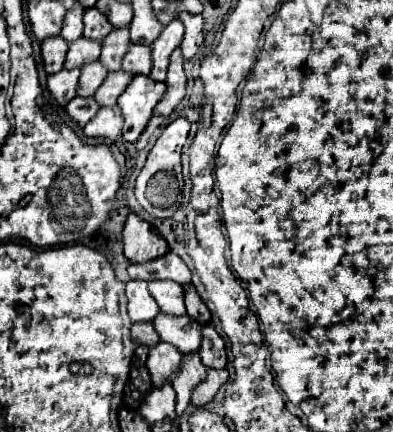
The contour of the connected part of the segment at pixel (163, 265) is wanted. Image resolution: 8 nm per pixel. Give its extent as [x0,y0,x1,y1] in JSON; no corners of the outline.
[127,251,191,285]

